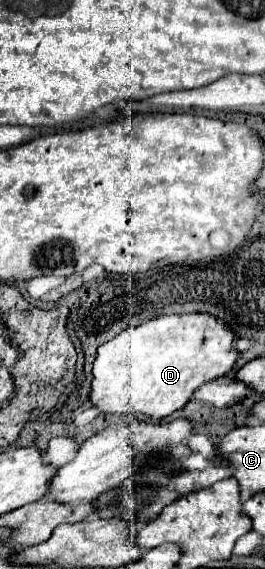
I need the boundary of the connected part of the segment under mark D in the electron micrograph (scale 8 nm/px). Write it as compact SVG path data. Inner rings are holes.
M206 313L156 317L138 327L128 327L98 349L90 403L102 413L164 419L182 409L200 385L232 369L238 359L234 343L234 333Z

